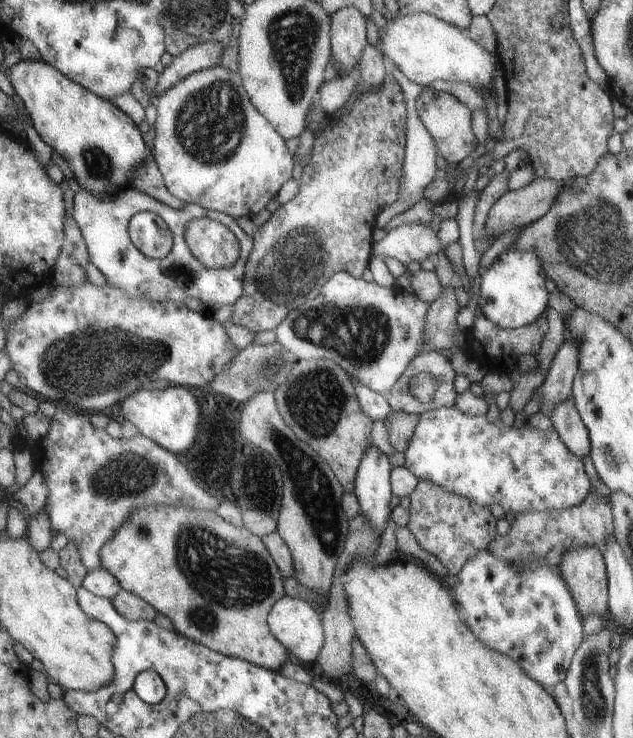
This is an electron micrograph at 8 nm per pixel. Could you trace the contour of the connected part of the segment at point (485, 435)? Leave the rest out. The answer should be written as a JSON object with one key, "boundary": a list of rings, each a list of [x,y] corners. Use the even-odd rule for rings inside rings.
{"boundary":[[[456,406],[429,410],[419,416],[419,423],[404,453],[405,466],[419,480],[431,480],[451,493],[476,501],[480,506],[501,504],[508,516],[528,511],[569,509],[580,505],[591,492],[582,458],[562,442],[556,430],[537,429],[524,419],[519,419],[510,428],[504,426],[500,419],[493,422],[486,415],[467,415]]]}

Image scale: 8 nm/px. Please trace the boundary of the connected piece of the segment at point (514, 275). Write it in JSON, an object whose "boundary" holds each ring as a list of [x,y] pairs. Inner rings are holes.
{"boundary":[[[508,248],[500,253],[484,272],[480,286],[479,304],[483,315],[503,329],[529,325],[542,316],[542,310],[548,304],[544,267],[533,251]]]}

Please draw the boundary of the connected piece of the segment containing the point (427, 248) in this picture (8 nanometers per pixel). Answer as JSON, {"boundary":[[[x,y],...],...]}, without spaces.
{"boundary":[[[422,223],[402,224],[402,226],[392,229],[382,240],[373,243],[372,257],[385,258],[389,256],[396,258],[407,267],[412,260],[418,260],[420,263],[427,258],[434,258],[440,250],[442,250],[441,240],[438,238],[438,233],[432,231],[430,225]]]}

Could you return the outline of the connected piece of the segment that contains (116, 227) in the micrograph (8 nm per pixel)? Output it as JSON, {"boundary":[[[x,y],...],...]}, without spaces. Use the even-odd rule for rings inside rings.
{"boundary":[[[128,186],[120,193],[113,195],[99,195],[82,188],[76,194],[75,201],[75,219],[80,223],[87,238],[93,263],[101,269],[110,286],[121,288],[134,297],[147,297],[158,302],[184,302],[184,298],[196,298],[215,308],[225,304],[234,304],[242,296],[245,266],[253,250],[253,236],[246,234],[236,223],[236,219],[230,215],[205,209],[196,203],[186,203],[182,208],[175,209],[144,194],[134,186]],[[142,211],[155,212],[161,216],[173,232],[173,245],[166,258],[150,258],[133,245],[128,231],[129,220],[132,215]],[[202,217],[225,224],[239,238],[241,254],[231,267],[207,269],[190,252],[184,240],[185,224],[190,219]]]}

